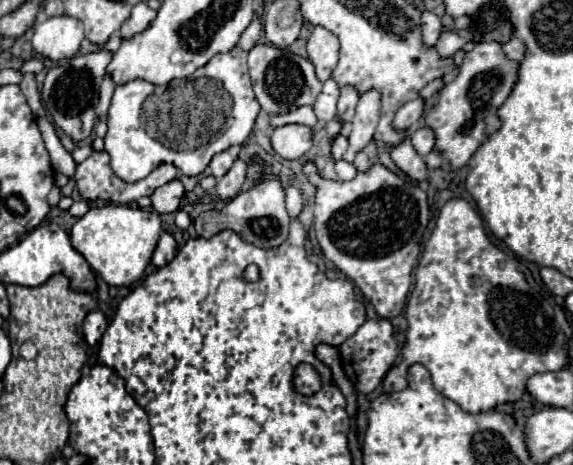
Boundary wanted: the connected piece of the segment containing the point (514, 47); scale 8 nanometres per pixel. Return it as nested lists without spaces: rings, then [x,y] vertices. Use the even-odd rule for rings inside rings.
[[[513,36],[507,44],[503,44],[503,50],[505,50],[505,54],[511,60],[523,60],[523,56],[525,56],[525,42],[521,38]]]

